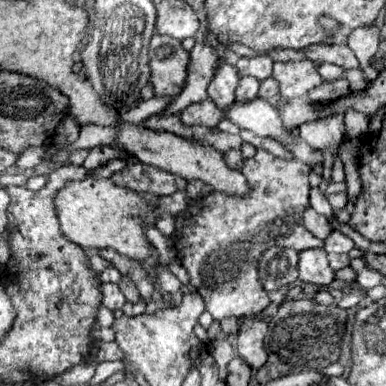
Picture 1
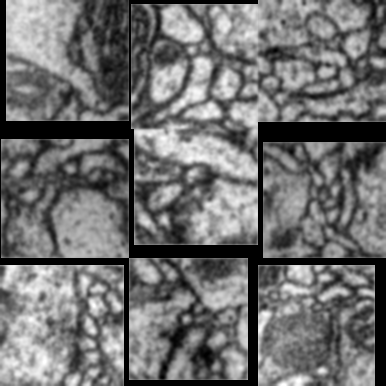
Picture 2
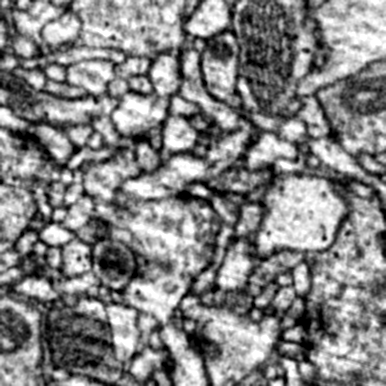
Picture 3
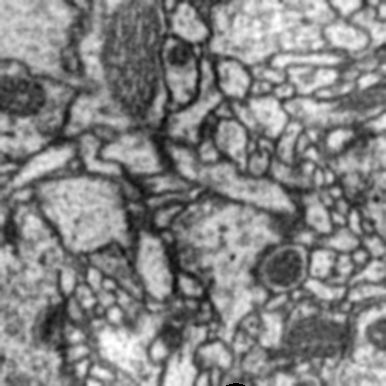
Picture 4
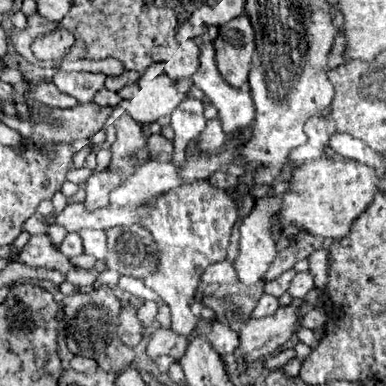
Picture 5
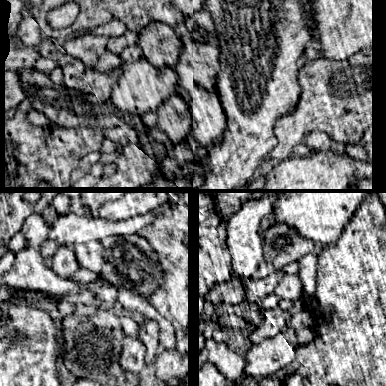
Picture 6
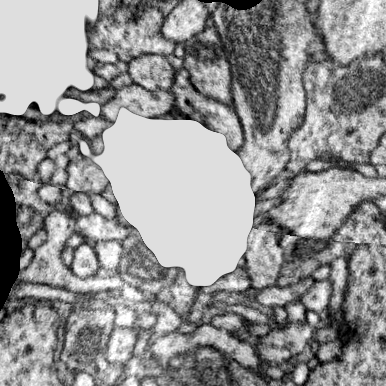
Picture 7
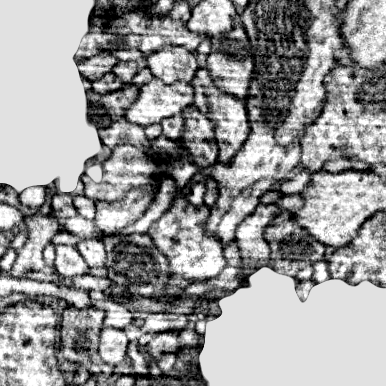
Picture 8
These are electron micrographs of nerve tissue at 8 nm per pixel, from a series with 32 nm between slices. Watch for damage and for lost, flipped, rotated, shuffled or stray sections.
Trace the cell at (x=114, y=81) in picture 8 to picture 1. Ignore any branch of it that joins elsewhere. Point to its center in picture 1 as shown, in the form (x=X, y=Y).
(x=268, y=90)

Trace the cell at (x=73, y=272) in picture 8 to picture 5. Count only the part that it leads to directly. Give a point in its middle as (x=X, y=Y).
(x=70, y=247)

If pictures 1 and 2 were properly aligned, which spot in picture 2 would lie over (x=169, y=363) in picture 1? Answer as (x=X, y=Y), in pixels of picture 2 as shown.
(x=150, y=350)

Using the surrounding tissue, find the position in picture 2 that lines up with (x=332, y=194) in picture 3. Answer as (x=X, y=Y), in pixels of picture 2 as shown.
(x=53, y=203)

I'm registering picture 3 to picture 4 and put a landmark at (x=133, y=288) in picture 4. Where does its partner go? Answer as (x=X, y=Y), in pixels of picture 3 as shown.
(x=262, y=284)

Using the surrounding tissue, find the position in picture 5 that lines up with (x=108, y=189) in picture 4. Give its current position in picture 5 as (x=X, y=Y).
(x=296, y=175)

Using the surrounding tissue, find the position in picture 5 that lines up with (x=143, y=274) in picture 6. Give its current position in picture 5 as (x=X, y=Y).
(x=146, y=261)

